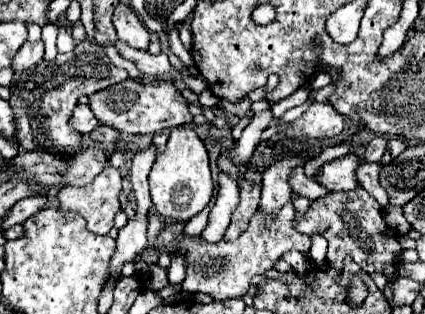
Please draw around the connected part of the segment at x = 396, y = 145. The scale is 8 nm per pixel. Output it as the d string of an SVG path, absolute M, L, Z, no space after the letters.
M390 138L390 142L386 144L386 152L384 152L384 156L382 156L378 162L382 162L382 166L388 164L388 162L394 160L394 158L398 156L398 152L402 152L404 148L406 148L406 144L404 144L400 138Z

